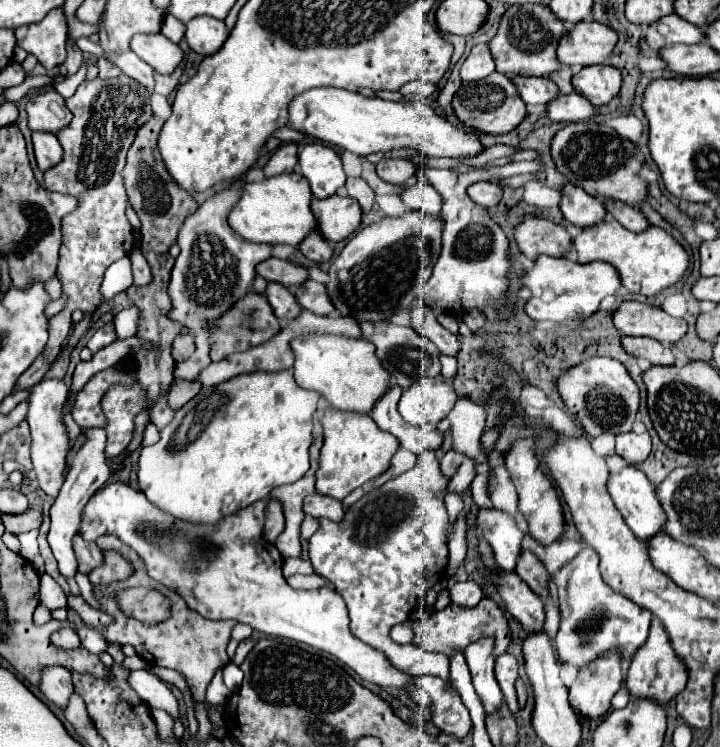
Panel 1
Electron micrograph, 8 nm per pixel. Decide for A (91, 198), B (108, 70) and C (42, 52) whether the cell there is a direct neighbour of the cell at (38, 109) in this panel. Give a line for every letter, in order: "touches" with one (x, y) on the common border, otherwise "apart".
A: touches (71, 114)
B: apart
C: apart

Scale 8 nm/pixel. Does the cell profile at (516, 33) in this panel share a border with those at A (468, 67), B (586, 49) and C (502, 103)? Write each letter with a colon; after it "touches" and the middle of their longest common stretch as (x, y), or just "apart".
A: touches (491, 56)
B: touches (557, 45)
C: touches (502, 73)

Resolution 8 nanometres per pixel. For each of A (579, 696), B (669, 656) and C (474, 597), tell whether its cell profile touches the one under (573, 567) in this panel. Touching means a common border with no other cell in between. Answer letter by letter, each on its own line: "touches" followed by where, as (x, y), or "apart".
A: touches (602, 653)
B: touches (646, 638)
C: apart

